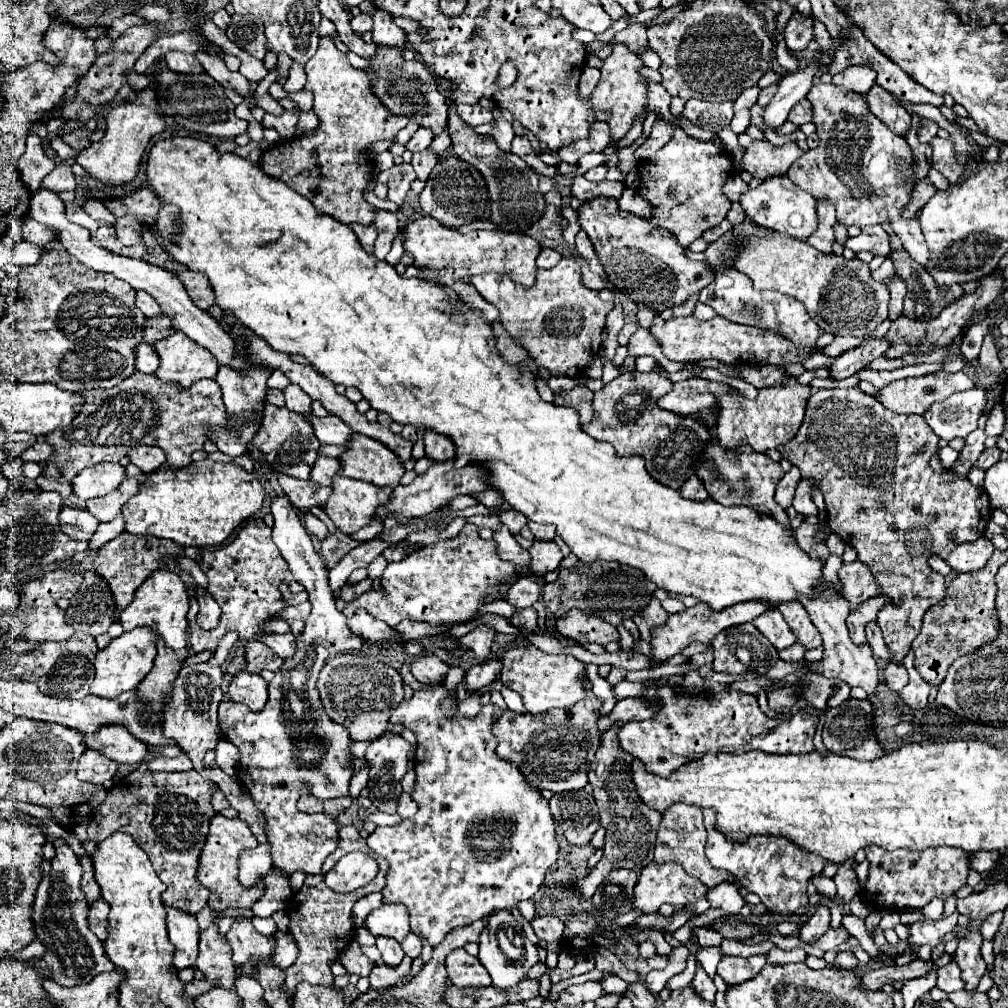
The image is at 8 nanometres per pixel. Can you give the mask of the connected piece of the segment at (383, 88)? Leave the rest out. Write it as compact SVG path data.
M375 45L375 49L375 55L367 59L369 69L363 69L363 73L371 79L371 89L377 99L387 105L387 111L393 111L393 115L407 115L411 123L431 129L435 135L447 131L447 99L441 95L437 79L431 75L427 65L423 65L419 59L407 61L403 51L395 51L395 47Z

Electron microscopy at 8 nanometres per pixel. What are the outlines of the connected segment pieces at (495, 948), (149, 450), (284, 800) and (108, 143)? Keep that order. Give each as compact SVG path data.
M503 909L503 911L493 911L491 919L487 921L487 927L479 937L479 961L489 971L493 987L507 989L527 979L527 971L539 961L539 957L537 957L537 947L525 937L521 923L511 915L511 911Z
M139 445L139 447L135 447L135 449L129 451L129 459L143 473L151 473L151 471L155 471L155 469L161 467L161 463L165 461L165 455L163 455L163 451L159 451L159 447Z
M273 495L271 497L271 513L275 517L273 525L273 541L279 547L281 555L287 559L289 569L307 591L309 591L309 603L311 603L311 615L305 621L305 631L297 637L297 653L293 659L287 659L281 669L275 673L273 681L269 683L269 701L263 711L251 711L247 705L239 705L235 701L223 701L223 709L219 703L219 727L227 741L239 747L241 761L239 761L239 773L237 779L241 785L249 791L253 797L257 809L267 819L267 837L271 845L271 857L277 869L291 875L293 871L303 871L311 875L321 873L321 865L329 853L335 851L339 843L339 821L333 815L307 815L297 809L297 801L301 795L315 795L319 799L333 799L349 795L349 781L351 781L351 767L347 767L347 759L351 759L351 745L353 739L347 735L347 729L331 719L327 719L327 713L323 711L319 691L317 691L317 679L319 671L327 663L327 659L343 653L363 647L363 639L347 627L347 617L335 607L333 591L327 583L327 573L321 557L315 553L313 541L303 527L299 513L295 507L291 507L291 501L287 495Z
M151 81L149 87L133 91L133 97L127 101L111 103L109 111L105 115L105 135L101 141L91 143L85 151L77 155L77 163L97 175L101 183L105 185L123 185L129 183L139 169L139 161L143 157L145 147L149 145L151 137L161 133L165 129L165 117L157 113L159 103L157 103L157 81Z

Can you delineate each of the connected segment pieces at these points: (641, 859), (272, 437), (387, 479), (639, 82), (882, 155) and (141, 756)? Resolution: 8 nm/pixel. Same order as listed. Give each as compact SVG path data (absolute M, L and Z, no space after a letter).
M611 727L611 731L603 733L601 747L595 755L595 761L591 763L589 769L589 783L593 785L593 797L599 807L601 815L601 825L607 831L605 845L603 845L603 859L591 869L591 873L579 881L575 881L569 889L581 895L583 899L593 897L595 889L603 883L603 879L609 875L613 869L631 869L631 871L641 871L645 865L653 861L653 845L655 845L655 833L661 821L659 811L653 807L647 807L639 795L635 795L635 783L631 775L631 755L625 751L619 751L619 727Z
M265 403L265 415L263 415L261 429L249 445L251 445L249 449L253 447L261 449L267 455L267 463L275 471L287 473L297 479L311 477L311 465L319 457L319 447L321 447L319 439L315 439L315 433L311 431L311 423L307 423L307 415L289 411L287 407L275 407L271 403Z
M353 433L347 451L339 459L339 475L361 479L377 487L397 487L405 475L403 461L389 447L359 433Z
M615 43L613 53L605 59L605 63L601 67L601 79L591 93L591 105L593 105L593 111L595 111L595 119L604 121L609 125L612 138L611 146L613 147L618 146L619 140L627 134L637 119L647 117L647 107L645 107L647 105L647 81L645 81L645 75L641 75L643 67L645 67L645 63L639 55L631 53L623 43Z
M833 83L813 85L807 99L813 105L819 145L803 153L787 171L787 177L817 199L835 205L837 223L843 227L889 225L901 239L905 251L921 265L927 265L927 245L915 219L905 219L903 211L915 187L915 157L903 135L895 135L877 119L861 95L851 95Z
M121 725L101 727L95 735L85 735L85 743L87 743L87 747L97 749L99 753L107 755L109 759L113 759L117 763L141 765L141 763L149 763L153 759L163 757L163 753L149 749L147 743L141 743L139 739L135 739Z

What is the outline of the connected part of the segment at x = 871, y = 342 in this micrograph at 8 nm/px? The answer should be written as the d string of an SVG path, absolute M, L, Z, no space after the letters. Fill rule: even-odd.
M881 337L881 339L863 339L861 345L853 347L853 349L847 349L843 351L833 367L831 367L831 377L833 379L845 379L845 377L851 377L855 371L863 369L867 363L871 363L875 357L881 357L887 353L887 339Z

